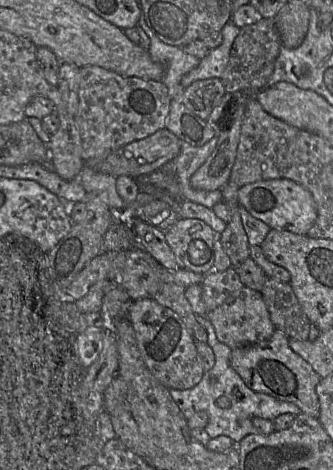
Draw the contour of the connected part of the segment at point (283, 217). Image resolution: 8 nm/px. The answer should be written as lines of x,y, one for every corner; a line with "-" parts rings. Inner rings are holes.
286,178
245,184
238,190
238,201
240,207
269,225
271,229
307,235
317,218
317,207
312,194
297,182

